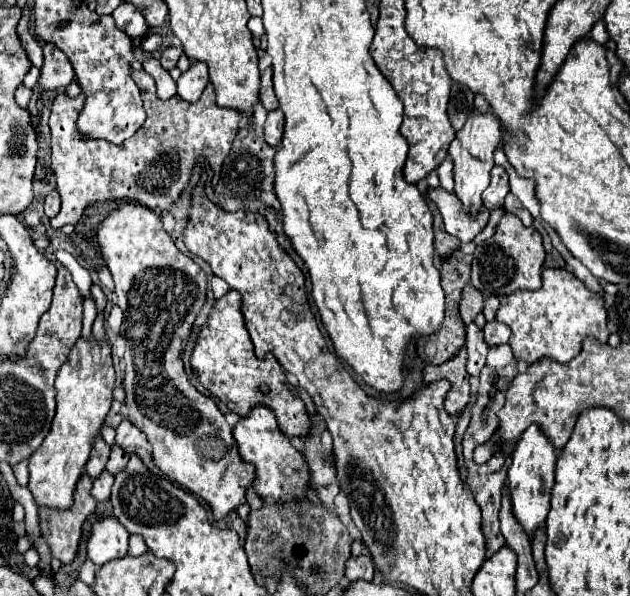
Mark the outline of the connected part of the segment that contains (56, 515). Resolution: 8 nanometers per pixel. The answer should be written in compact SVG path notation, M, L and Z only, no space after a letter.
M83 474L75 488L75 502L69 510L39 510L41 534L51 550L51 556L61 564L71 564L77 554L81 540L81 526L91 512L95 512L97 502L91 496L93 480Z

